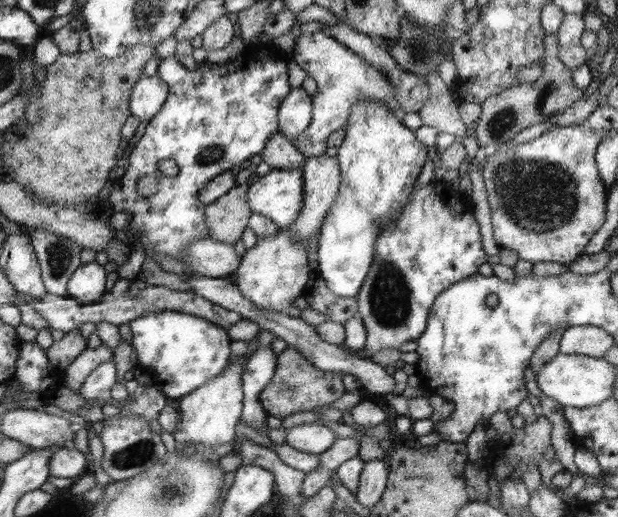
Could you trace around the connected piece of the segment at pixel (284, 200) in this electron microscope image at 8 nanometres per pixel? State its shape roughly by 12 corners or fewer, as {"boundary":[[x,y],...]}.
{"boundary":[[271,169],[247,191],[280,229],[304,205],[302,169]]}

